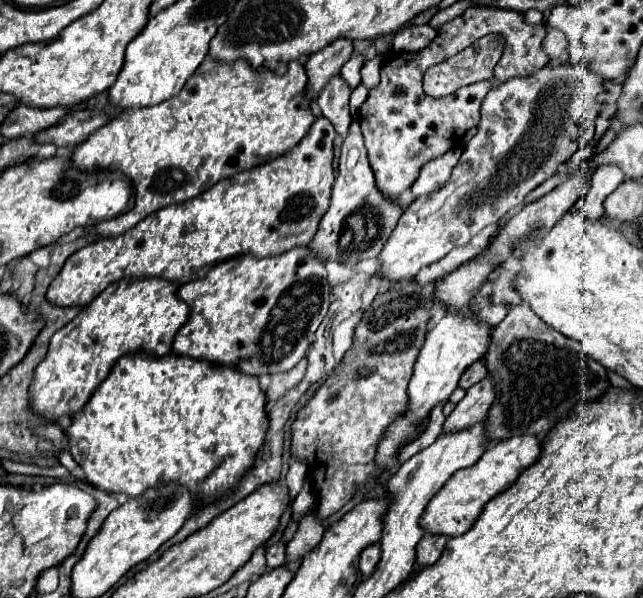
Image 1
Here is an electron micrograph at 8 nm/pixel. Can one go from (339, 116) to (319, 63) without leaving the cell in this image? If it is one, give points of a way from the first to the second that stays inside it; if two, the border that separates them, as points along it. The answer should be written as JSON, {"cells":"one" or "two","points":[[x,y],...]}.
{"cells":"two","points":[[315,103],[318,99],[319,91],[322,91],[323,85],[326,85],[327,81],[330,80],[332,76],[338,75],[340,73]]}

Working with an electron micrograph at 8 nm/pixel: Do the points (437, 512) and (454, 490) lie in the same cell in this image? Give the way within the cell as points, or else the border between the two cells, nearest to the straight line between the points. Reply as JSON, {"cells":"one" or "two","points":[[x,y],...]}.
{"cells":"one","points":[[437,507]]}

